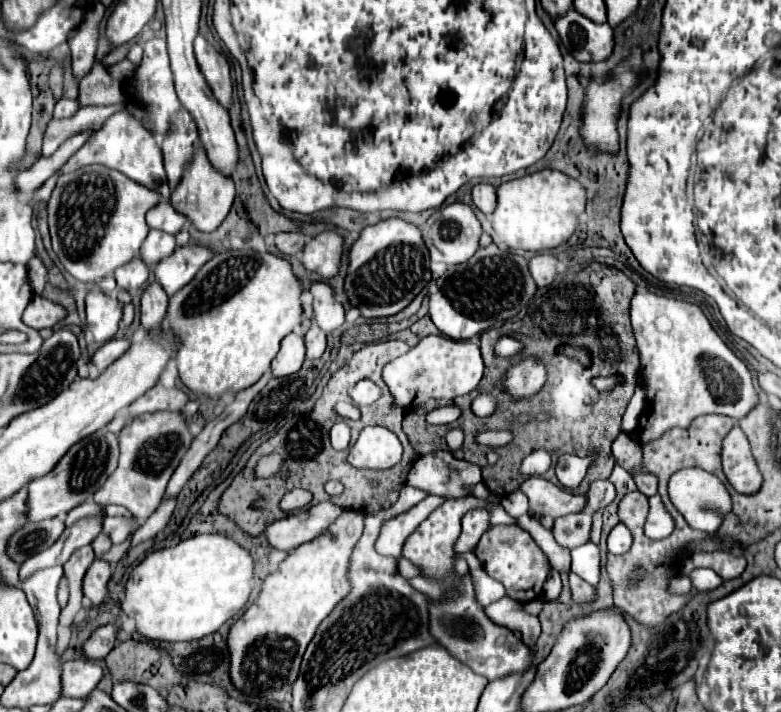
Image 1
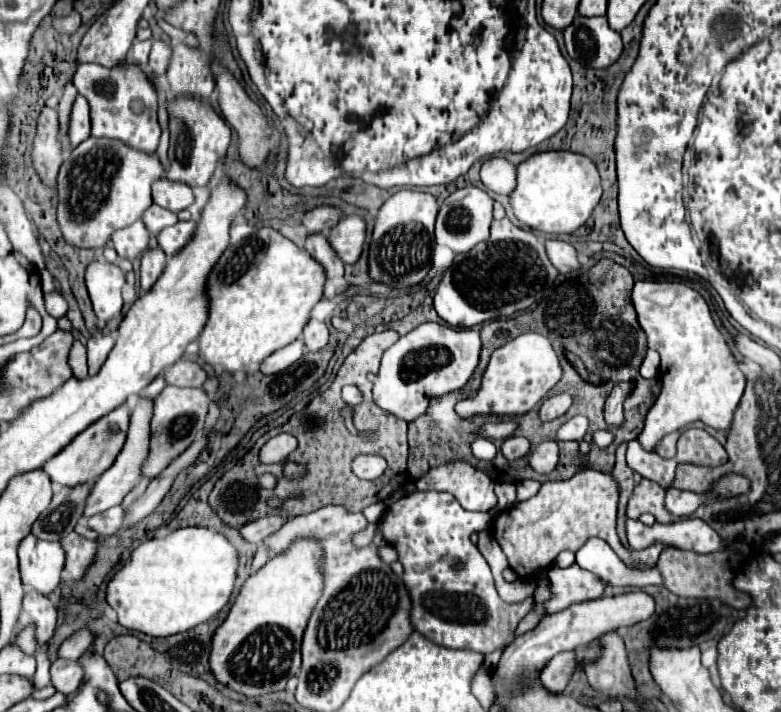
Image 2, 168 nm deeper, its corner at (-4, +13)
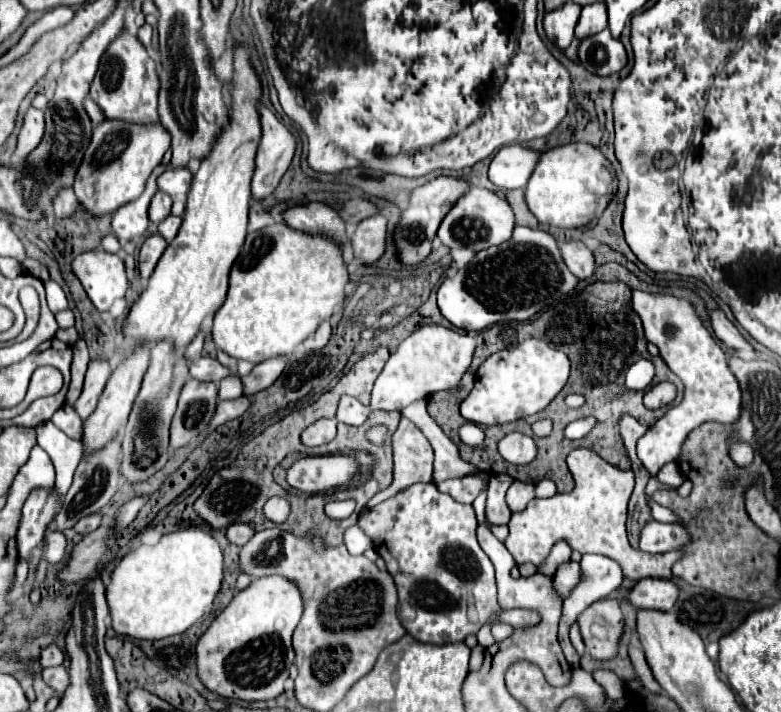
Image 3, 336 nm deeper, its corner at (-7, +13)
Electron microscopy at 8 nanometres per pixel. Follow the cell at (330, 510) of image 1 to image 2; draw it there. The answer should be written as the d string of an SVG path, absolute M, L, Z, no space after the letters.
M264 517L264 519L258 519L258 521L242 525L238 529L238 533L248 543L262 543L264 537L268 537L270 533L280 529L284 523L286 523L286 519L282 519L282 517Z

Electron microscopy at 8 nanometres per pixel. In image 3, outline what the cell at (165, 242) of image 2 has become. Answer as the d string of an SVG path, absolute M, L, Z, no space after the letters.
M169 215L169 219L165 219L165 221L161 221L161 223L159 223L159 235L161 235L165 241L171 241L171 239L179 233L181 223L183 223L183 219L181 219L181 217Z

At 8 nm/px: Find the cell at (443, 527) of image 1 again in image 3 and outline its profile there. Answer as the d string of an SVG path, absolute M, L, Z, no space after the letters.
M415 483L409 491L401 491L387 503L369 509L369 513L359 517L359 527L373 539L375 551L385 559L387 571L399 589L399 619L417 641L435 645L459 643L469 635L477 635L485 623L499 623L503 609L497 601L495 569L477 543L477 519L471 505L457 503L451 495L441 493L435 483Z

